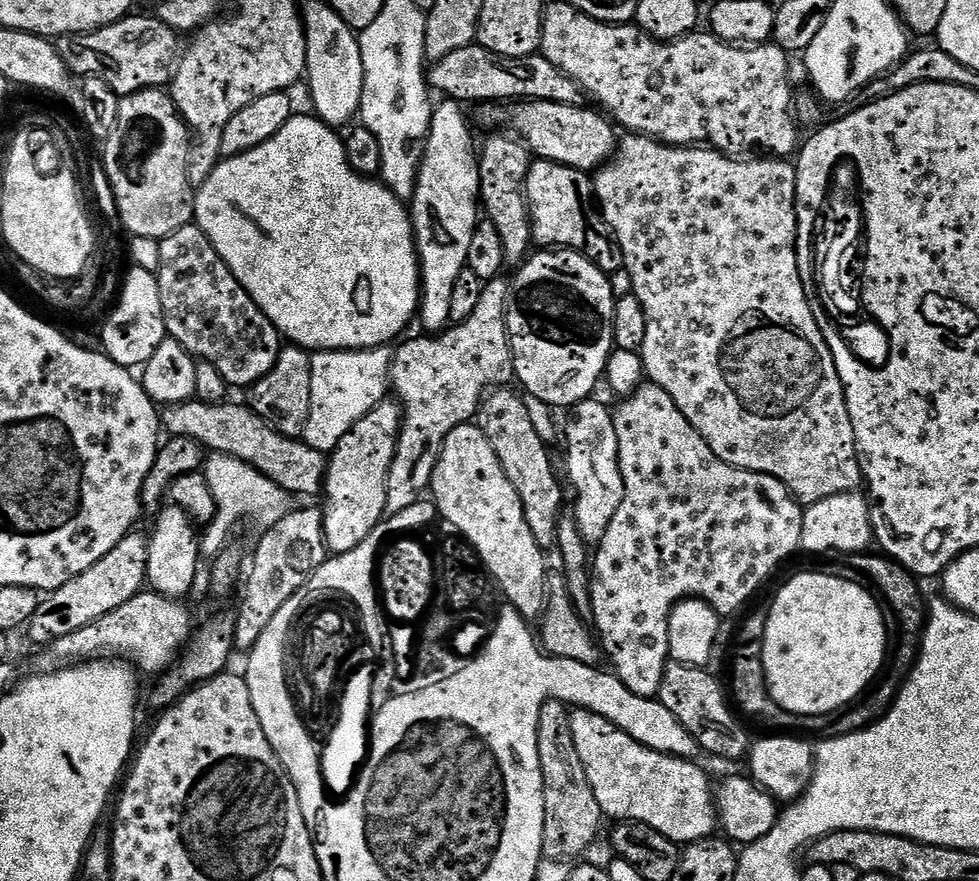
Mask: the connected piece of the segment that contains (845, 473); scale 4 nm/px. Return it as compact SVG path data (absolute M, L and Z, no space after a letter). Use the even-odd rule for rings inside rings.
M628 134L625 135L625 137L625 140L623 137L623 139L617 143L616 151L613 152L611 160L606 164L601 164L595 173L594 199L600 209L600 215L603 216L604 220L610 226L613 236L616 237L618 246L622 246L624 269L630 272L630 279L633 283L632 295L638 298L638 302L642 302L642 310L646 310L646 342L640 347L639 354L641 360L644 361L644 370L647 379L651 381L651 383L662 386L662 390L666 390L666 394L670 394L670 398L674 398L678 410L682 410L682 414L686 414L690 426L694 426L694 430L698 430L698 434L702 434L706 446L710 446L710 450L714 450L714 454L718 454L718 458L722 458L722 462L726 462L730 466L738 466L742 470L750 470L751 472L778 478L778 482L782 482L786 485L787 488L791 490L792 495L800 501L801 505L817 504L831 496L853 491L862 480L862 473L860 471L861 459L856 451L854 426L850 422L850 414L846 406L844 384L838 378L838 370L834 366L834 358L832 357L830 346L826 342L826 338L822 338L822 330L818 330L818 322L810 310L810 302L806 298L806 290L802 286L802 278L798 270L798 258L796 257L795 167L784 158L733 158L725 156L723 152L718 152L715 148L709 148L707 146L673 146L663 144L661 140L652 140L649 136L637 136L635 134Z

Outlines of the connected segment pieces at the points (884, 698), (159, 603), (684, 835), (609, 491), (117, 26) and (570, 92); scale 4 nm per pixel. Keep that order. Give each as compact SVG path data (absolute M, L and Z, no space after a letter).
M852 554L847 557L848 564L856 572L865 576L863 579L882 597L883 603L892 607L892 616L900 627L900 645L895 645L896 661L887 670L881 671L878 679L869 687L868 691L858 700L852 701L847 708L835 713L836 724L828 721L827 725L819 733L821 737L849 736L852 732L860 732L864 728L870 728L877 720L881 720L887 714L892 703L899 696L901 687L906 679L906 673L910 665L918 655L921 640L924 639L924 630L930 615L929 609L924 608L924 592L920 589L921 581L913 576L912 571L904 568L897 560L883 554L868 556L869 554Z
M145 590L130 598L130 602L122 602L118 610L110 610L110 614L98 618L90 626L82 626L82 630L74 630L74 634L66 634L66 638L58 638L47 645L41 651L44 653L40 660L45 664L45 669L59 670L111 654L131 662L137 673L145 672L156 678L176 663L192 639L193 631L192 616L184 602Z
M584 708L571 713L570 730L574 730L574 746L578 746L578 758L582 758L586 778L590 778L590 790L594 790L594 798L598 798L605 817L613 816L616 822L645 824L681 846L709 839L715 833L712 831L717 831L714 784L698 765L692 764L696 762L650 750L615 719L607 720Z
M589 398L572 405L570 411L567 413L568 425L564 428L564 444L568 447L568 480L572 483L572 488L576 491L576 513L574 519L580 527L580 533L584 540L590 546L599 545L602 538L606 538L606 530L610 530L610 522L614 522L614 514L618 514L618 506L622 506L622 498L624 497L624 483L622 482L622 470L620 469L620 459L618 458L618 434L616 427L612 421L614 412L611 407L607 408L602 401L596 400L597 398Z
M129 14L122 17L118 22L113 24L107 24L105 28L95 28L92 32L75 32L73 36L61 36L55 41L56 49L60 52L62 62L66 62L69 73L73 77L83 78L86 76L93 76L94 78L102 78L102 82L106 82L106 86L110 86L110 90L114 90L121 98L134 94L135 92L141 92L143 88L164 88L171 85L174 75L174 61L178 56L178 48L176 52L176 38L177 33L173 31L172 27L167 25L166 22L157 19L155 15L150 16L136 16L137 14Z
M480 43L466 46L462 50L454 50L454 54L446 54L446 58L435 61L427 69L426 79L433 89L436 88L445 97L457 102L464 100L480 100L479 102L527 102L529 100L545 100L559 104L581 103L582 89L574 78L570 78L554 62L550 62L542 54L510 58L502 54L494 54L486 50Z

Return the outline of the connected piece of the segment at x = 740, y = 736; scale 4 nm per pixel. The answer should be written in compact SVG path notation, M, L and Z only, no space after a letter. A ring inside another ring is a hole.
M669 663L664 671L658 699L666 706L666 710L670 710L670 714L674 714L674 718L678 718L678 722L682 722L682 726L686 726L686 730L690 730L690 734L703 751L705 748L710 755L721 756L724 760L740 760L749 755L748 732L736 721L737 713L730 707L725 689L724 692L720 689L719 682L708 670Z

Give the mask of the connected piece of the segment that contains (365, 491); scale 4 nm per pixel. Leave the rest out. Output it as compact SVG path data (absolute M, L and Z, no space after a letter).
M386 398L370 414L366 414L338 442L331 452L328 462L328 476L324 479L323 495L328 501L322 504L324 513L324 540L331 553L339 554L354 550L380 525L386 516L386 490L388 475L392 469L392 459L396 457L396 442L400 438L402 409L395 399Z

